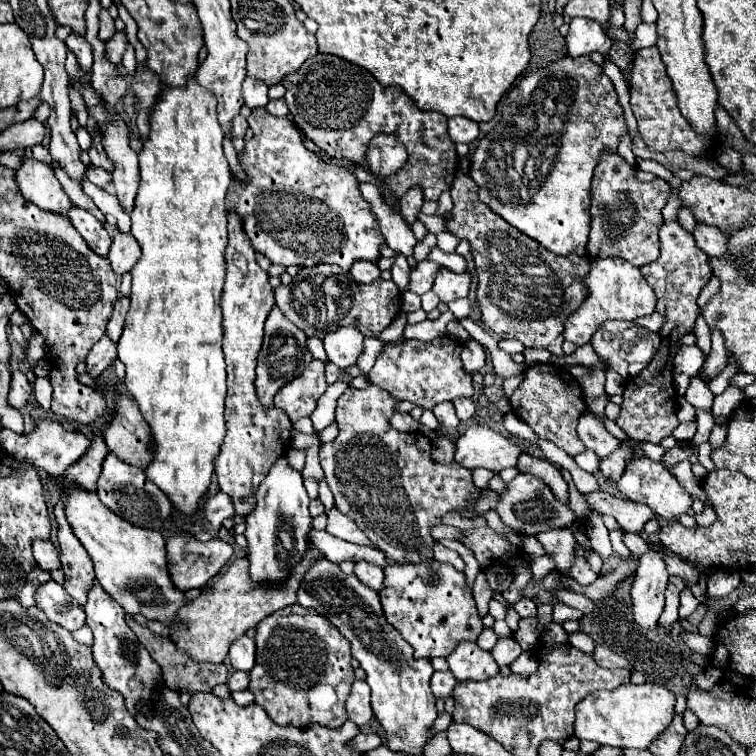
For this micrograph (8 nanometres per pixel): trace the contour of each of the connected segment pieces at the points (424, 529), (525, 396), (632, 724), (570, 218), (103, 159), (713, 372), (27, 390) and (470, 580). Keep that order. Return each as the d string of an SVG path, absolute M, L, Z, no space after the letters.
M376 385L362 391L348 387L348 391L338 399L336 409L340 435L330 443L322 443L320 465L340 513L350 517L366 533L366 537L386 553L388 559L408 563L432 559L434 539L430 537L430 527L438 523L438 517L456 509L466 509L466 499L480 489L472 483L472 473L460 463L436 463L430 455L430 439L426 435L418 431L398 433L390 427L390 417L394 415L396 403L398 401L388 391Z
M540 363L528 367L526 379L510 395L508 401L510 401L514 415L518 415L522 421L526 421L540 439L548 439L548 441L556 443L570 457L576 457L578 453L586 451L584 443L576 435L578 419L586 411L584 395L580 393L578 383L564 371L558 371L550 365L540 365Z
M626 683L612 691L596 691L584 697L576 705L576 737L596 741L610 747L636 747L648 749L648 745L662 735L674 717L676 697L670 689L654 683L632 685Z
M590 55L562 57L548 67L524 75L504 97L500 121L486 133L472 153L470 177L480 185L480 201L512 227L540 241L556 255L586 255L590 233L590 183L604 151L614 153L620 137L628 133L624 109L618 103L610 77Z
M96 131L92 133L92 147L90 147L90 161L94 167L104 167L106 171L114 169L114 161L106 155L104 145L102 145L102 133Z
M712 330L711 332L711 351L708 358L702 365L702 371L700 371L700 377L704 379L714 379L724 367L728 365L728 353L724 349L724 337L720 337L718 330Z
M12 372L12 389L10 389L10 397L8 397L10 405L20 409L30 399L30 395L32 395L32 385L26 374Z
M442 539L439 542L445 547L458 552L458 554L462 557L466 565L464 571L465 575L467 576L466 582L468 586L472 588L475 578L480 571L479 564L476 561L472 551L456 540Z

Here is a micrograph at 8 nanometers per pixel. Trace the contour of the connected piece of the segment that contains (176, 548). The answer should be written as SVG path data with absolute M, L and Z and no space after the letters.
M176 533L166 541L168 549L168 573L176 589L188 591L194 587L204 587L232 557L232 547L222 539L210 539L208 543L196 541L190 533Z

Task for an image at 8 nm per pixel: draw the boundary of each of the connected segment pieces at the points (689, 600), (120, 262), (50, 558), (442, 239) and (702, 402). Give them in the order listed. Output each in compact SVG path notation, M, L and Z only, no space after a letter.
M686 587L686 589L682 591L682 595L680 595L680 617L688 617L688 615L692 615L692 613L696 611L698 605L700 605L700 601L692 595L690 587Z
M116 229L112 247L110 247L106 259L110 261L110 265L112 265L116 275L130 273L132 267L136 265L136 261L140 259L140 247L136 245L136 239L132 235L122 235Z
M34 539L34 541L32 541L32 555L34 555L36 563L38 563L44 571L60 569L60 557L58 557L58 551L56 551L56 547L52 545L52 541Z
M448 231L438 233L438 235L436 235L436 239L438 239L438 247L440 247L442 251L446 251L446 253L454 253L456 245L460 243L460 241L458 241L452 233L448 233Z
M694 377L690 381L690 387L686 391L686 401L694 407L694 409L704 409L704 411L710 411L712 409L712 391L708 389L708 383L702 381L700 377Z

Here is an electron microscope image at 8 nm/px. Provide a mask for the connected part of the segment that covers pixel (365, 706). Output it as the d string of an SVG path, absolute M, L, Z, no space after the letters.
M354 681L352 691L346 699L346 711L350 721L354 721L358 727L366 725L374 717L370 709L370 689L366 681Z

